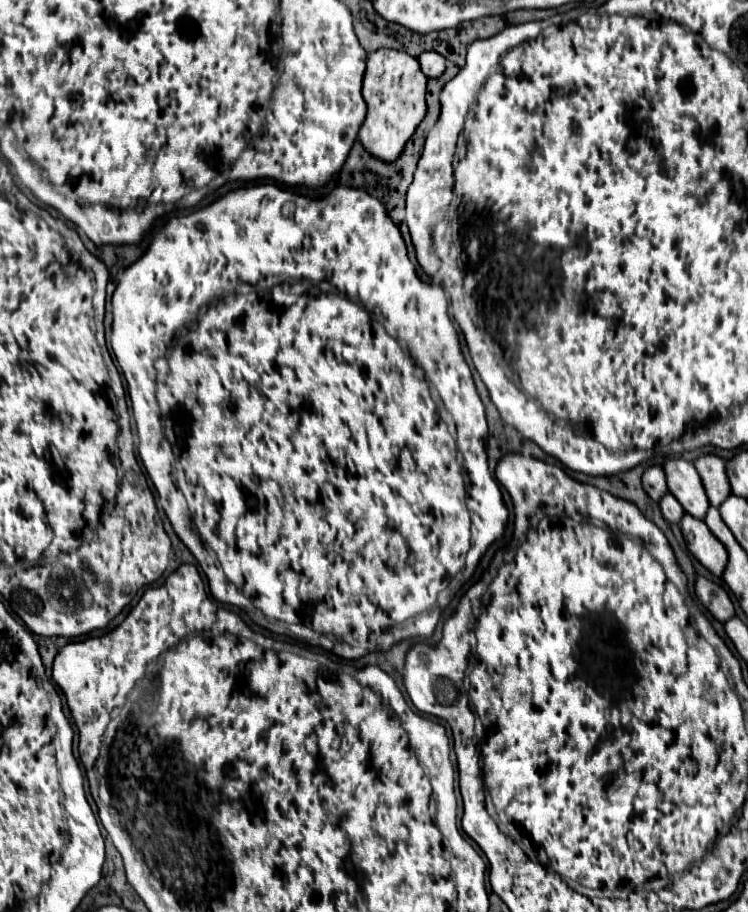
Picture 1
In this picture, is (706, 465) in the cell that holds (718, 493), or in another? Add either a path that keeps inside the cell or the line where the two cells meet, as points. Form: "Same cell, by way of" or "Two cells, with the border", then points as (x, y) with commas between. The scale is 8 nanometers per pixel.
Same cell, by way of (714, 492)

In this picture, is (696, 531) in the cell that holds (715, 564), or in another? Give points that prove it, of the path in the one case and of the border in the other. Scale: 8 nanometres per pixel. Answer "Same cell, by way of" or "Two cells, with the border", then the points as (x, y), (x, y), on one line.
Same cell, by way of (709, 547)

